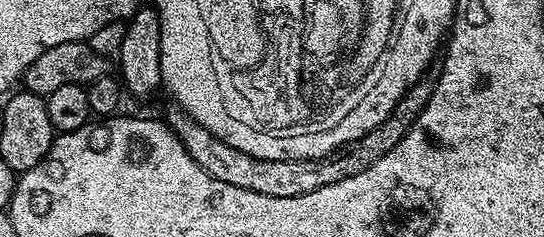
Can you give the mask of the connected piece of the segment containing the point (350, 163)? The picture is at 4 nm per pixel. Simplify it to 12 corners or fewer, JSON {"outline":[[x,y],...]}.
{"outline":[[426,75],[359,141],[295,162],[242,161],[173,107],[163,120],[219,183],[294,197],[331,187],[383,159],[419,119]]}

